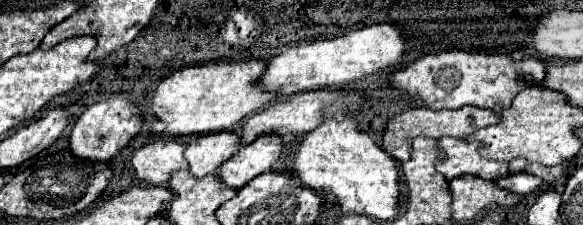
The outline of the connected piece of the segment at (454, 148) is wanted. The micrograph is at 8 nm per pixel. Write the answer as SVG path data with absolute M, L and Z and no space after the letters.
M455 137L437 139L443 157L437 161L435 169L447 179L461 175L475 175L481 179L495 179L509 173L505 161L491 161L479 155L478 141L461 141Z

